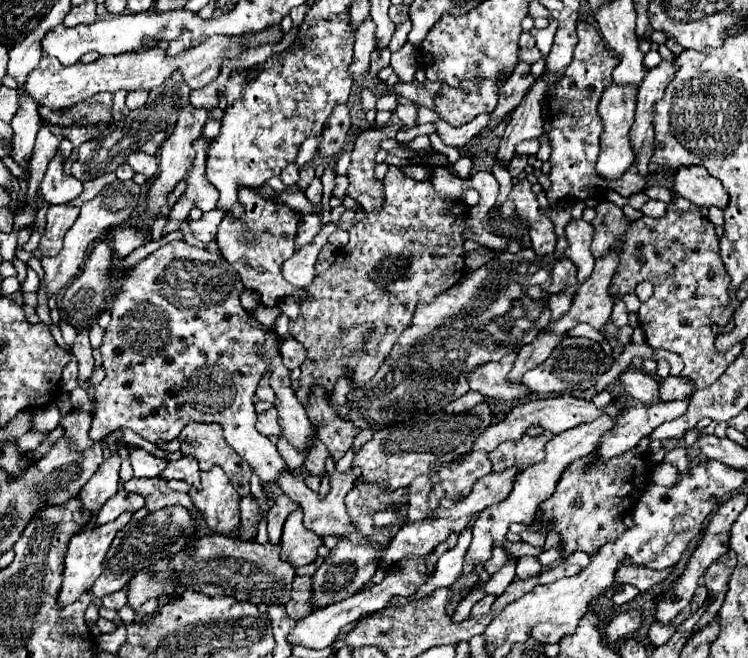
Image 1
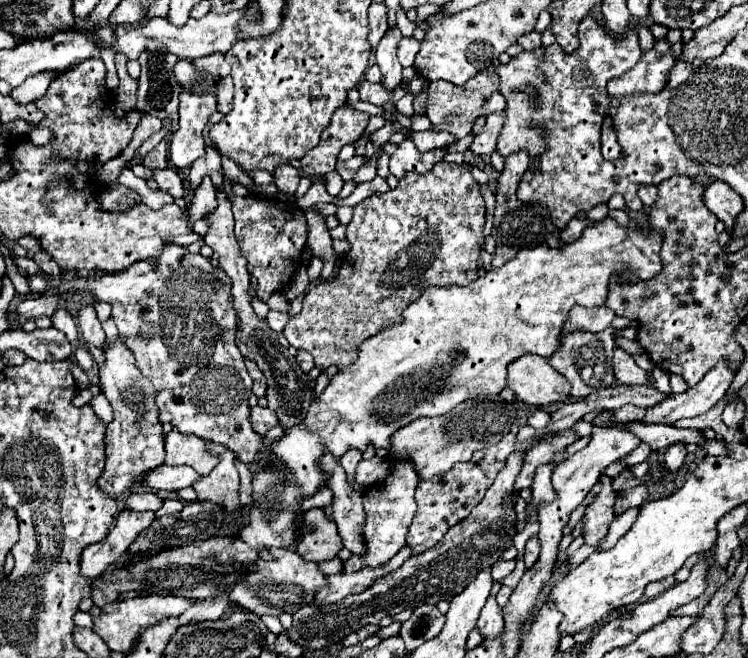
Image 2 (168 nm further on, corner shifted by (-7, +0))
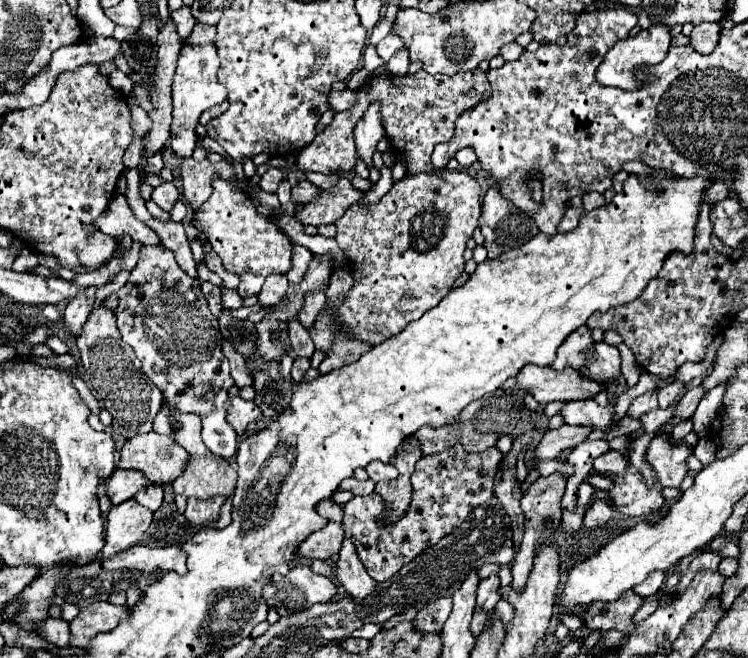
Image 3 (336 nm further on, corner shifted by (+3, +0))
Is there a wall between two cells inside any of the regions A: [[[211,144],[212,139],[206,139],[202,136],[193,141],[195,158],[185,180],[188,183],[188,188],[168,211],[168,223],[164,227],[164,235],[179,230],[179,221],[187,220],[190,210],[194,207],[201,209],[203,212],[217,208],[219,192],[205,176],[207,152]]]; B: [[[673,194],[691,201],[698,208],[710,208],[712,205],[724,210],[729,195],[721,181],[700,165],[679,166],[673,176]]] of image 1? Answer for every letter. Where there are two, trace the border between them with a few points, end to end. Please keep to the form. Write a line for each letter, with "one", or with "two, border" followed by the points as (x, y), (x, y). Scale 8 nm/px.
A: one
B: one

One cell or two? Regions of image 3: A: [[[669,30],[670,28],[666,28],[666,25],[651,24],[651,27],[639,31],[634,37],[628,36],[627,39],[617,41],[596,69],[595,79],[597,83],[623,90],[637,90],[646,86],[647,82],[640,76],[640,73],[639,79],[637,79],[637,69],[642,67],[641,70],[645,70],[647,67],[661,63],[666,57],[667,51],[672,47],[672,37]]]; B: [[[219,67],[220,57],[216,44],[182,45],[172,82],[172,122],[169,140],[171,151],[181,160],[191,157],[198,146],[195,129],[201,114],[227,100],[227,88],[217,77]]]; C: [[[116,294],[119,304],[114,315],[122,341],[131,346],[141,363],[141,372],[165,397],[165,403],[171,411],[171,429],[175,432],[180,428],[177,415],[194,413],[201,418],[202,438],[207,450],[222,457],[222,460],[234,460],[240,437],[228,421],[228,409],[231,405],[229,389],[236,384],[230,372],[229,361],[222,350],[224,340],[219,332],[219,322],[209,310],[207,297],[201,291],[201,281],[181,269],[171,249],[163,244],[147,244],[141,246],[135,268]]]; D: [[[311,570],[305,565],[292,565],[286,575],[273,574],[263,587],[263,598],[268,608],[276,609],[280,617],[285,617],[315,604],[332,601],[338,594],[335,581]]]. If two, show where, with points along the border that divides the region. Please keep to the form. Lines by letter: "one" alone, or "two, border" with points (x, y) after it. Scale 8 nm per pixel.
A: one
B: one
C: one
D: one

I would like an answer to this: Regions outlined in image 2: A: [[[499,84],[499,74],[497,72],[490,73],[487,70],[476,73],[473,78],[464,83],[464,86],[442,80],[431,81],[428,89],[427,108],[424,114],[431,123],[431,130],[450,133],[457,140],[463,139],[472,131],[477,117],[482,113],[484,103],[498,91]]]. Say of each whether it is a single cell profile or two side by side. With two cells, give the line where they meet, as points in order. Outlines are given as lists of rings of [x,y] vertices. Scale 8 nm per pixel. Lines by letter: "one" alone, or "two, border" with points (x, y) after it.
A: one

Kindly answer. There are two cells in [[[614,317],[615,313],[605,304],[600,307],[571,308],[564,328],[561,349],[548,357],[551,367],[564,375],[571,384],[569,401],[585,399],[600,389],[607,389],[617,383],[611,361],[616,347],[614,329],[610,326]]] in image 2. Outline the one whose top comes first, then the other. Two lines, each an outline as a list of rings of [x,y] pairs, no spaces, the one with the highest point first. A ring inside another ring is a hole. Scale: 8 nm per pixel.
[[[576,306],[571,308],[565,324],[564,332],[570,335],[578,330],[601,332],[609,328],[611,321],[615,317],[615,313],[612,309],[605,306],[586,308],[582,306]]]
[[[609,328],[595,333],[591,331],[578,330],[570,335],[564,334],[561,349],[548,357],[549,364],[555,371],[564,375],[571,384],[569,401],[585,399],[600,389],[614,386],[617,380],[614,376],[612,359],[615,350],[614,329]]]

